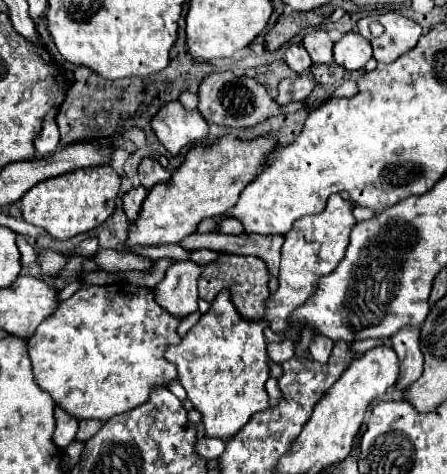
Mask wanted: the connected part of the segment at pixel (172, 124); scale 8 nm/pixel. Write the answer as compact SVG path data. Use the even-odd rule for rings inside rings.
M168 102L152 120L152 128L164 148L176 156L184 146L208 136L208 122L198 110L186 110L180 102Z

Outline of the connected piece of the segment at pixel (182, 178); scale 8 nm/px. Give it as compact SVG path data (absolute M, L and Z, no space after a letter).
M222 136L212 146L196 146L186 154L184 164L172 174L170 184L156 184L146 200L142 202L138 218L132 222L136 228L128 230L124 246L158 246L178 244L186 236L194 234L204 218L222 216L236 202L240 192L252 182L262 170L266 154L274 148L272 136L262 136L252 142L236 140L234 136Z

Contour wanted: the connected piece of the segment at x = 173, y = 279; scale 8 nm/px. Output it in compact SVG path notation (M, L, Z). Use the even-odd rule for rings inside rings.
M172 262L170 268L166 270L166 276L160 284L156 284L154 288L154 298L156 302L172 316L180 316L180 318L186 318L188 314L196 312L198 310L198 278L200 278L200 272L202 268L194 262Z

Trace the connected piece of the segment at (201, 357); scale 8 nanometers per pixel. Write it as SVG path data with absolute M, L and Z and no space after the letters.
M222 290L210 304L210 310L200 316L198 324L188 330L182 342L168 348L166 358L176 364L178 380L194 408L202 414L208 438L230 440L254 412L270 406L264 390L268 380L266 326L264 320L244 320L230 302L230 294Z

